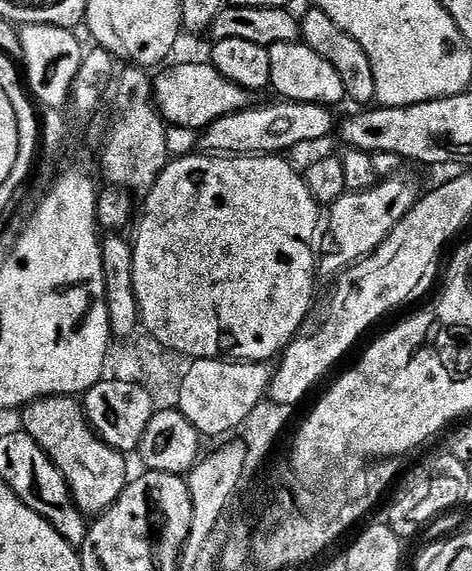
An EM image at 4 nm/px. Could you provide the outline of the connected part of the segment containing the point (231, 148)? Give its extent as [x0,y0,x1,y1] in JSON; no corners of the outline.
[199,102,336,155]

